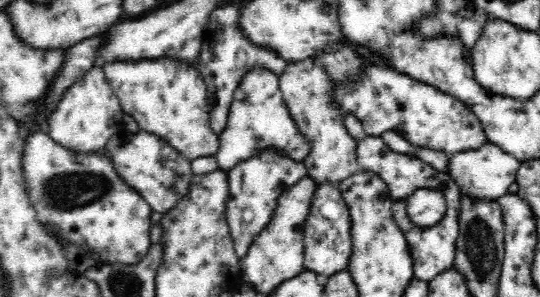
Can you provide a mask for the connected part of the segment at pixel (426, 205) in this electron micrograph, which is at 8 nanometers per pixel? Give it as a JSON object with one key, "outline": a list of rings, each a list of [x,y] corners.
{"outline":[[[419,188],[407,198],[406,212],[413,224],[431,227],[443,219],[446,199],[439,190]]]}

